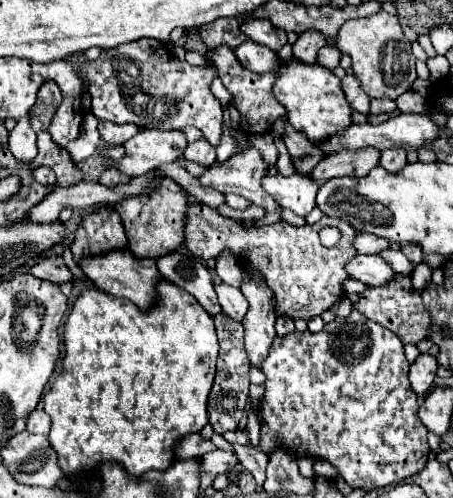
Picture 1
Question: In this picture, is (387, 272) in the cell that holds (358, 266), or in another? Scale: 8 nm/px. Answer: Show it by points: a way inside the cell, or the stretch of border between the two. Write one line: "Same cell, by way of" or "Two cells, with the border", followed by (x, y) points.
Same cell, by way of (373, 269)

